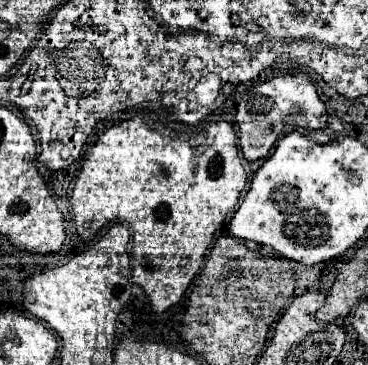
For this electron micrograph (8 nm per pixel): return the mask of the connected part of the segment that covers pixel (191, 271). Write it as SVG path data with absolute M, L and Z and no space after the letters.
M141 118L125 120L111 126L93 146L85 160L71 196L71 210L79 236L89 242L101 226L121 222L133 236L133 282L141 286L149 298L155 314L175 306L195 278L213 240L217 226L235 208L247 184L247 174L239 158L235 130L229 122L211 124L211 132L199 134L189 140L159 136L149 130Z

